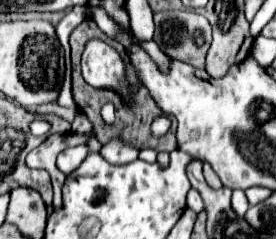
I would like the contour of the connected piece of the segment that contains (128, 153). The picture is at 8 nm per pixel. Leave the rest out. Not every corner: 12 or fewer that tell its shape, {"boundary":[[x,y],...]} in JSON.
{"boundary":[[114,137],[100,155],[112,165],[138,159],[138,149]]}

